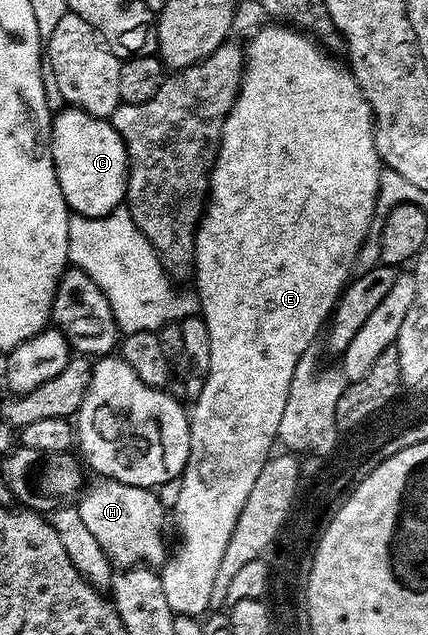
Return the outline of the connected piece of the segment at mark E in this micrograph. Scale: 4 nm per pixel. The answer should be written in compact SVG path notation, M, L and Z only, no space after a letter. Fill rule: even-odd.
M287 24L267 25L271 26L261 27L245 42L243 82L239 86L239 94L231 106L231 111L227 113L227 119L223 121L223 136L219 139L219 151L215 153L215 165L211 168L203 217L195 230L193 283L195 282L194 289L201 303L201 316L209 328L209 372L201 392L193 399L192 406L195 407L190 407L189 410L189 460L178 479L179 495L175 498L175 526L179 529L179 543L176 544L175 550L173 546L173 553L158 571L161 588L165 588L165 600L169 600L171 613L184 614L190 618L199 618L208 613L207 605L212 593L213 579L233 536L234 528L237 527L241 508L244 507L261 468L265 467L267 459L273 454L271 445L276 445L279 436L281 416L285 412L285 400L289 396L297 360L314 347L311 345L314 344L319 329L321 334L328 325L335 306L339 303L339 296L356 269L359 249L368 241L370 234L367 233L371 230L371 221L374 218L376 221L377 218L375 205L379 199L381 163L375 147L375 118L371 115L369 100L365 100L350 69L344 63L342 66L335 56L328 53L314 38Z

